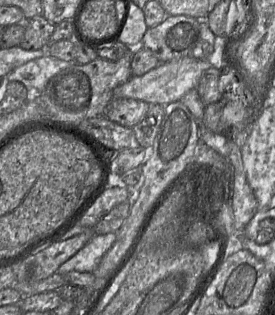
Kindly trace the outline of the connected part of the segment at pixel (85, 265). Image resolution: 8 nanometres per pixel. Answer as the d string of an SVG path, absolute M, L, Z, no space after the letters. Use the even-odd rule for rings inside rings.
M116 233L93 235L89 242L58 268L57 273L93 272L116 240Z

